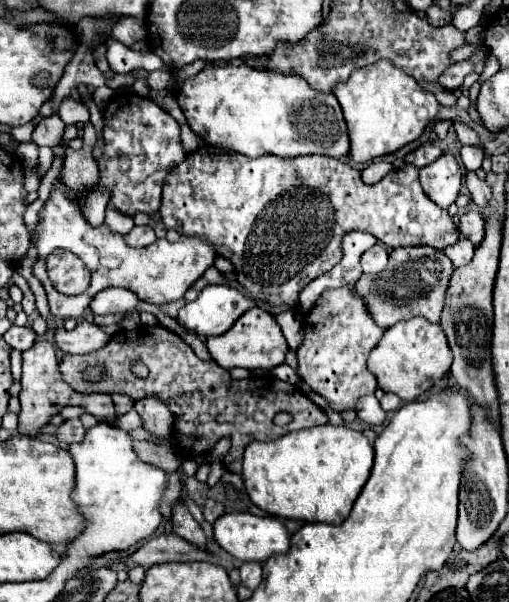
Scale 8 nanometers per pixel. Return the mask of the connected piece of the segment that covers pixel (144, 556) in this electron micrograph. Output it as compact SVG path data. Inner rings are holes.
M170 533L170 535L158 535L150 537L148 543L144 543L134 555L130 555L134 565L142 565L144 569L166 563L166 561L206 561L208 551L194 547L186 539Z

